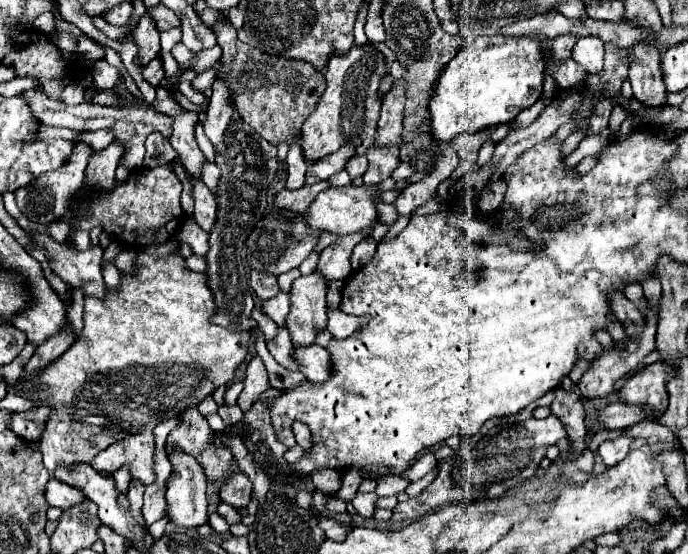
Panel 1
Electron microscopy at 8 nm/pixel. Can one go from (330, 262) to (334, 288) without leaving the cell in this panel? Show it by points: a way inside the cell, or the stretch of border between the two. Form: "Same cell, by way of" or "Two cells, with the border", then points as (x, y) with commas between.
Two cells, with the border (327, 284), (333, 282), (334, 280), (344, 280)

